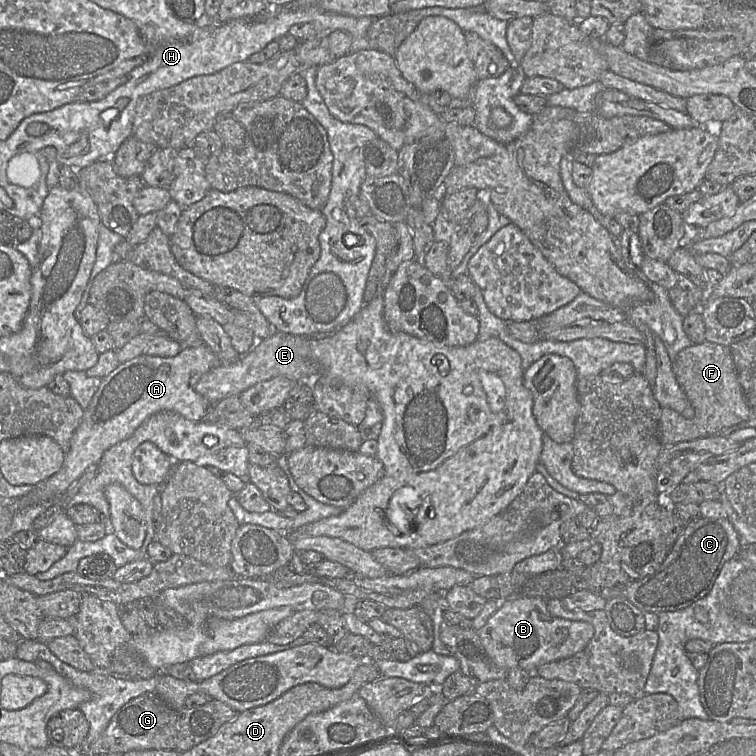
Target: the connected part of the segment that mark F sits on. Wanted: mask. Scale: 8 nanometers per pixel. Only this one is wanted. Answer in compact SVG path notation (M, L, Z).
M707 340L699 344L692 344L678 353L672 363L672 370L678 384L691 403L695 411L695 416L692 419L687 419L673 409L662 408L659 422L659 437L663 446L671 446L680 442L714 436L730 426L746 421L750 417L752 408L747 404L744 398L731 351L728 346Z

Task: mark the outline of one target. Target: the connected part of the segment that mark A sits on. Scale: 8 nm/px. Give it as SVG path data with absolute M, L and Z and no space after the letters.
M203 343L185 347L174 357L142 354L119 364L103 378L90 405L84 410L61 469L29 494L11 501L11 508L24 509L66 492L86 471L98 465L106 450L129 438L142 423L158 412L176 412L194 422L205 420L212 405L197 393L195 386L202 375L219 364L217 356Z

